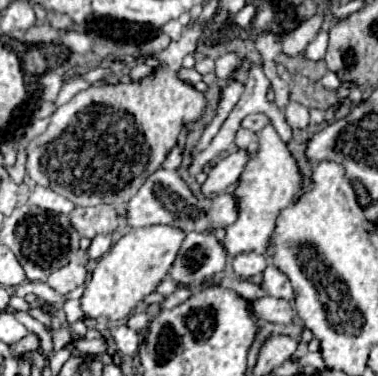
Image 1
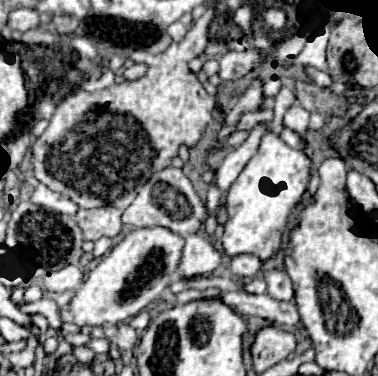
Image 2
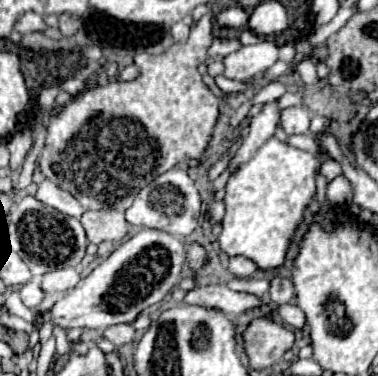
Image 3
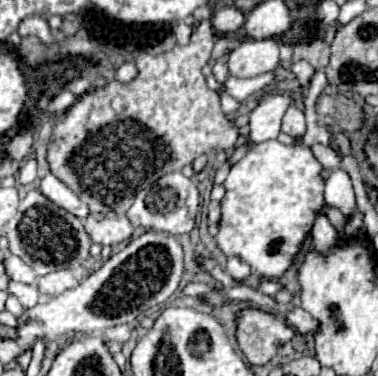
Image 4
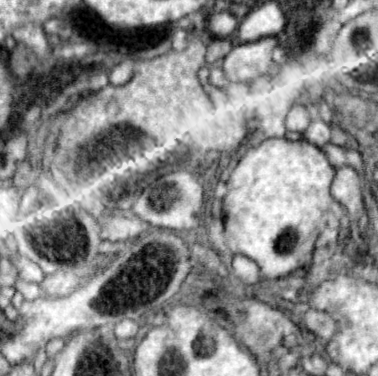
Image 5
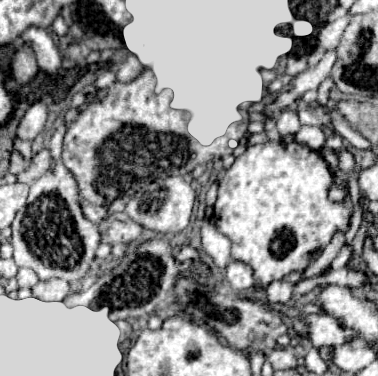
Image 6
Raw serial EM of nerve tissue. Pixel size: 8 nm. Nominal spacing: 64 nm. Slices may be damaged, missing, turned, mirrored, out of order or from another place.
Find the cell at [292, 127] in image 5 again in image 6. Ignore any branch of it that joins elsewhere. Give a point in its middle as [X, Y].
[289, 124]

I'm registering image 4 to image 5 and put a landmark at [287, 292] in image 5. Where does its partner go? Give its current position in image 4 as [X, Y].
[281, 295]

